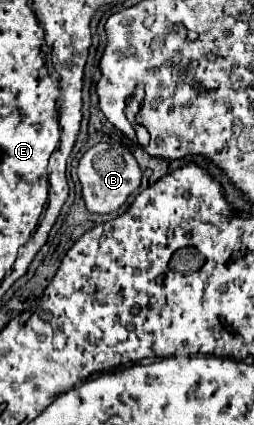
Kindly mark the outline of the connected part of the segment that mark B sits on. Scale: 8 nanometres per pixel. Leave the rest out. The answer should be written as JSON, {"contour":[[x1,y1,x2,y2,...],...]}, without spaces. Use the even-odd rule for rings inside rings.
{"contour":[[97,143,91,147,79,161,77,167,79,181,83,185,83,201,91,213,113,213,117,211,127,197,141,185,141,169,135,157,119,143]]}

